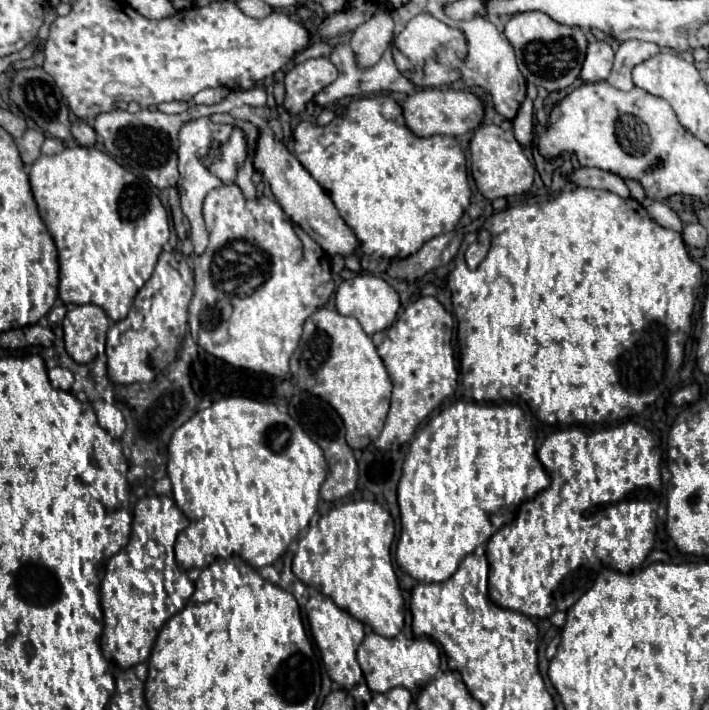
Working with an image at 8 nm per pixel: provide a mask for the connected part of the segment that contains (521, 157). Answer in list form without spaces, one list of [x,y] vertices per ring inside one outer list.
[[[480,126],[470,140],[470,168],[472,178],[484,198],[506,198],[526,192],[532,186],[534,166],[526,158],[522,146],[514,138],[512,130],[502,130],[500,126]]]

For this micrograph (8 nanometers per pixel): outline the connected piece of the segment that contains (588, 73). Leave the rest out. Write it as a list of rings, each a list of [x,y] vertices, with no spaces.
[[[592,42],[588,44],[588,54],[580,72],[584,82],[600,82],[610,76],[614,62],[614,50],[608,42]]]

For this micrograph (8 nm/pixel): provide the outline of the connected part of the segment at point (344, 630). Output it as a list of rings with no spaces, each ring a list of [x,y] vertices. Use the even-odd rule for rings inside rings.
[[[324,596],[312,598],[306,604],[306,614],[308,614],[312,638],[314,638],[318,650],[322,654],[322,662],[326,666],[328,676],[332,678],[332,682],[340,684],[344,690],[354,688],[362,680],[362,670],[360,670],[358,660],[356,660],[356,650],[358,650],[360,642],[364,640],[362,622],[354,620],[350,614],[340,610],[330,598],[324,598]]]

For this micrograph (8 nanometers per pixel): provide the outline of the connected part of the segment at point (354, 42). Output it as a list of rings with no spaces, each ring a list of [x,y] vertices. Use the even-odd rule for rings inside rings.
[[[380,6],[370,20],[354,30],[350,46],[362,68],[370,68],[380,60],[384,50],[393,42],[393,30],[393,18],[384,6]]]

